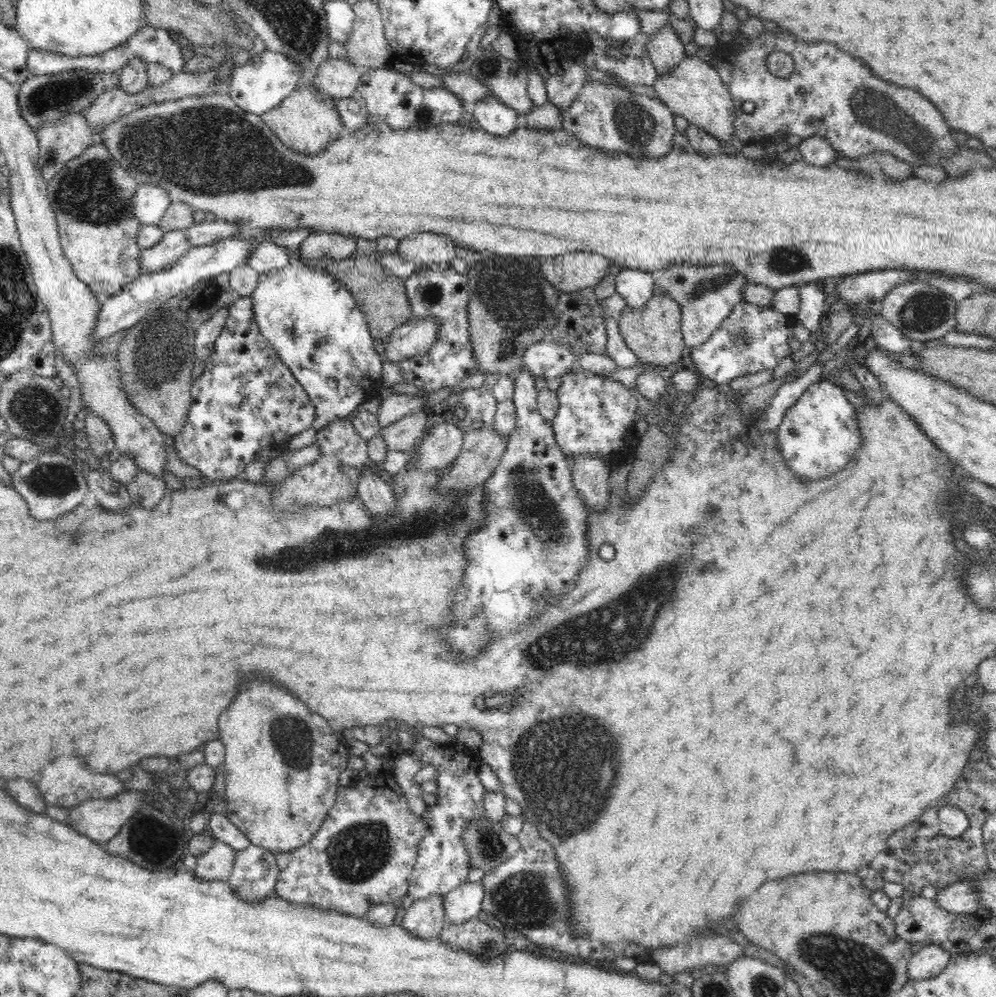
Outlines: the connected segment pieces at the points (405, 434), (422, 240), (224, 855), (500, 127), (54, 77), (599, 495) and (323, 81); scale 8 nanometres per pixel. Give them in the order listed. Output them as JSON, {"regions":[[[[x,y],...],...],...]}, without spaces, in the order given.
{"regions":[[[[418,410],[410,413],[398,422],[381,429],[381,435],[387,444],[387,450],[411,451],[416,440],[421,437],[427,426],[427,412]]],[[[418,233],[399,239],[397,254],[408,262],[432,264],[450,262],[457,256],[455,242],[450,237],[435,233]]],[[[216,841],[215,844],[204,854],[197,857],[196,868],[193,875],[204,882],[208,880],[228,880],[232,872],[236,853],[230,846]]],[[[496,96],[478,102],[474,117],[480,129],[492,136],[508,136],[518,128],[520,120],[512,108],[500,102]]],[[[68,69],[56,74],[31,75],[17,85],[20,115],[32,129],[38,131],[42,126],[62,121],[73,113],[84,113],[94,105],[98,96],[108,90],[105,86],[107,74],[87,72],[86,70]]],[[[576,454],[568,460],[574,487],[583,496],[585,504],[594,512],[606,512],[610,488],[608,488],[608,466],[599,456]]],[[[329,58],[318,68],[316,89],[334,99],[351,98],[358,88],[364,70],[343,59]]]]}

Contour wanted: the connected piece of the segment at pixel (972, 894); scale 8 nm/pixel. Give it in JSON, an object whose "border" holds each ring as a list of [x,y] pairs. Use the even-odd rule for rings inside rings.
{"border":[[[958,881],[938,888],[936,903],[954,914],[973,914],[980,909],[980,893],[972,881]]]}

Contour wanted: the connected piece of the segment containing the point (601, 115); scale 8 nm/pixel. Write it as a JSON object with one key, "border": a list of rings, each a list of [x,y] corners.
{"border":[[[590,80],[572,107],[563,114],[563,130],[592,148],[624,153],[632,159],[660,159],[673,150],[677,134],[674,114],[650,91],[627,86],[604,85]]]}

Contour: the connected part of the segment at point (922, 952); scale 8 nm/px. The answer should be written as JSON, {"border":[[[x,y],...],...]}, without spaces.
{"border":[[[927,944],[916,947],[915,953],[908,962],[909,980],[926,980],[938,976],[948,966],[952,953],[938,944]]]}

